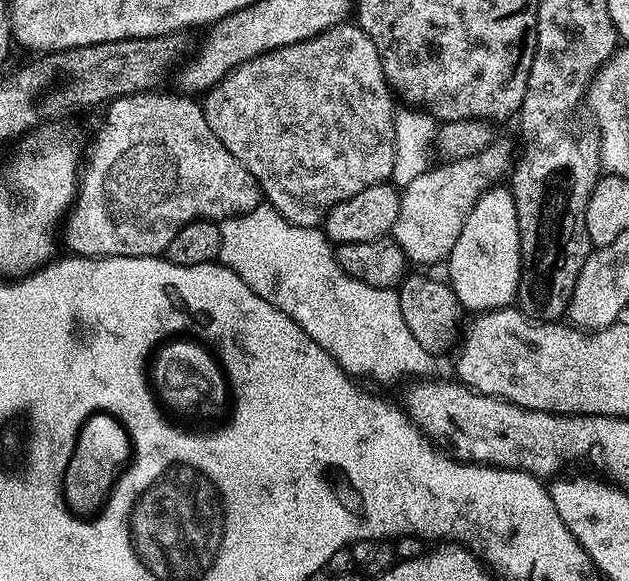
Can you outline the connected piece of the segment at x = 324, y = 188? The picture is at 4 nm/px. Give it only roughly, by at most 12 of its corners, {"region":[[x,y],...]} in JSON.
{"region":[[354,23],[248,59],[208,127],[284,219],[394,175]]}

